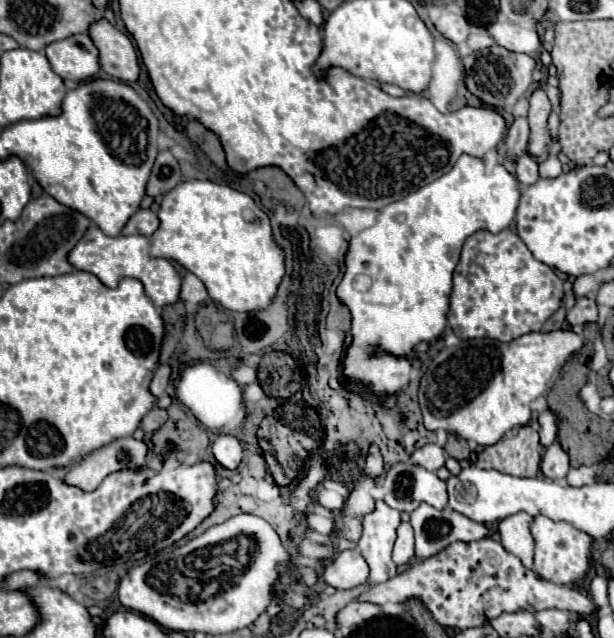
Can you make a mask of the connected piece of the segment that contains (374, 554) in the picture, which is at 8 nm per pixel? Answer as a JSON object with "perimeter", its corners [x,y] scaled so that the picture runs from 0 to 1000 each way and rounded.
{"perimeter":[[[614,785],[614,798],[591,817],[591,839],[581,857],[604,892],[601,914],[621,914],[647,901],[647,886],[637,876],[637,864],[650,820],[650,801],[627,792],[627,785]]]}

